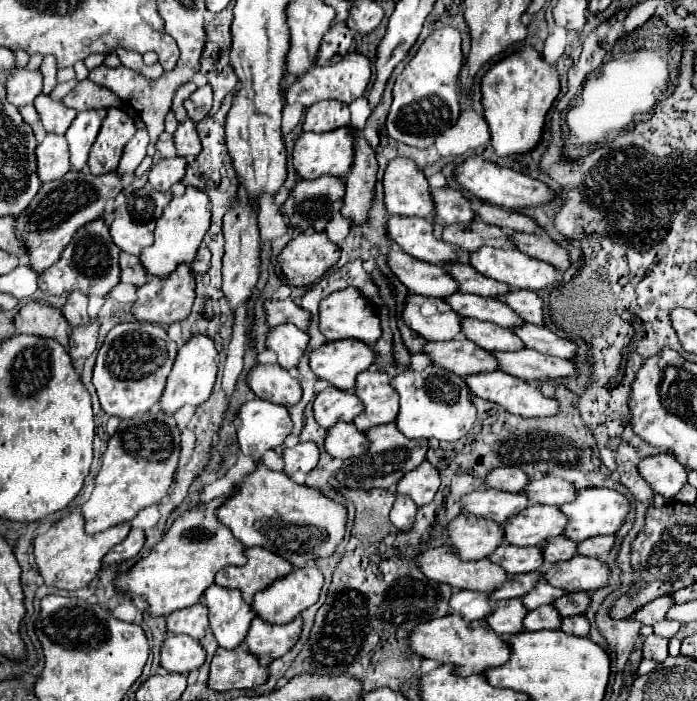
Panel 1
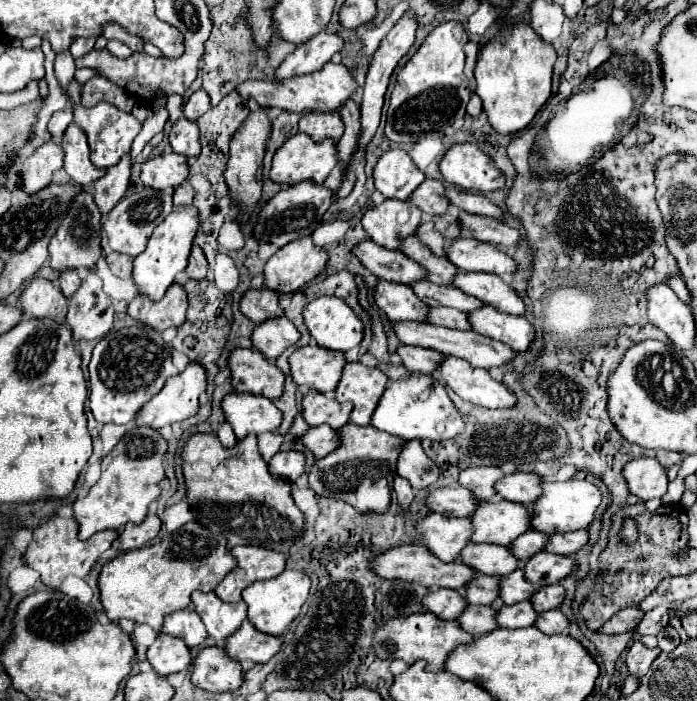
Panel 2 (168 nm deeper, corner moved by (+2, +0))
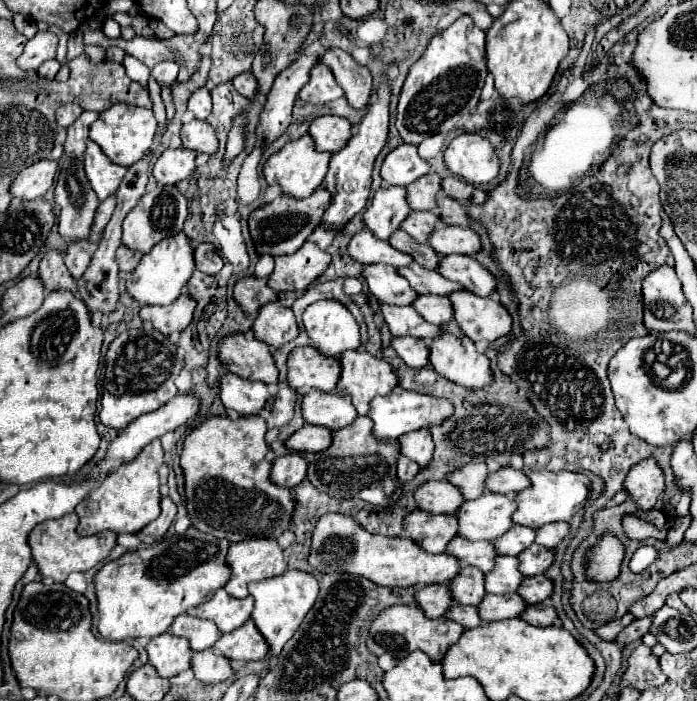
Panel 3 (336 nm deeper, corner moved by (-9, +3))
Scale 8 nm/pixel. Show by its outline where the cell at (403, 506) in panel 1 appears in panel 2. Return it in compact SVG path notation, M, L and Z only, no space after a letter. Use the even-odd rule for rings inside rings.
M396 476L396 480L394 480L394 492L396 492L396 496L398 496L398 504L400 504L400 508L406 512L406 510L410 508L412 500L414 500L414 492L412 492L408 480Z

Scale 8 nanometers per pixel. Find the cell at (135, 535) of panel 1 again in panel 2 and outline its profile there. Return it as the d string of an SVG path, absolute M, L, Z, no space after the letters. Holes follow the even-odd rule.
M148 514L140 524L134 522L126 524L112 546L120 552L142 548L148 544L148 540L152 540L158 534L158 530L160 530L160 518L156 514Z

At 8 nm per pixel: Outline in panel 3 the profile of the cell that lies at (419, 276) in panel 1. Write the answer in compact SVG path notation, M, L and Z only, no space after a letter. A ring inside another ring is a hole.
M361 229L359 233L355 233L349 241L347 251L361 265L385 263L393 267L403 267L411 263L411 255L393 249L389 243L383 243L381 239L375 239L375 235L371 235L369 229Z

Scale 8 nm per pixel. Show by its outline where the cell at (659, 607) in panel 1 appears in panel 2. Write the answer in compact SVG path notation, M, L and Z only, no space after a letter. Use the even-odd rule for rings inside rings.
M626 608L614 614L602 628L600 632L604 634L620 634L620 632L630 632L632 628L638 626L640 618L644 618L644 612L638 608Z

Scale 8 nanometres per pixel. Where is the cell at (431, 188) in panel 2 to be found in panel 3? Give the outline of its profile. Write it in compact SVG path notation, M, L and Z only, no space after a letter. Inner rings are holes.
M427 173L423 175L423 179L417 179L405 189L407 189L407 203L411 203L411 209L431 211L437 207L435 199L441 189L441 177L437 173Z

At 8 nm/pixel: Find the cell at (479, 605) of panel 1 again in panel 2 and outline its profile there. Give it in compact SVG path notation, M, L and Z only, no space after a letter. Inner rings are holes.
M438 588L438 590L428 592L428 596L424 598L424 606L430 612L434 612L438 618L456 620L456 618L460 618L460 614L464 612L464 606L468 606L468 602L464 602L464 594L460 594L458 590Z

